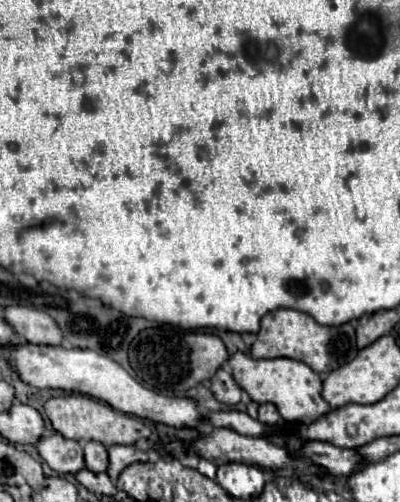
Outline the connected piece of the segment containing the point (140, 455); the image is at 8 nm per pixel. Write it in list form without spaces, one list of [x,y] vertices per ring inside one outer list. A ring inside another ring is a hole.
[[[113,445],[109,447],[109,477],[115,481],[119,477],[119,473],[131,465],[131,463],[145,463],[149,457],[147,457],[147,451],[135,447],[135,445]]]

